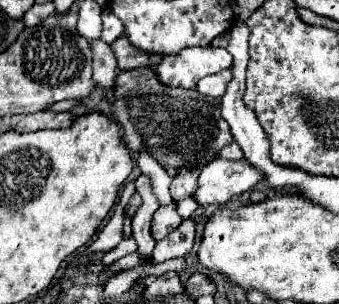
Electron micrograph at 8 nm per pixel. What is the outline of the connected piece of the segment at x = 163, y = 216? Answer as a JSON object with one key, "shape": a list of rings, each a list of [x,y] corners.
{"shape":[[[161,206],[151,220],[151,236],[155,241],[165,238],[171,230],[175,230],[181,224],[181,216],[177,214],[175,206]]]}

